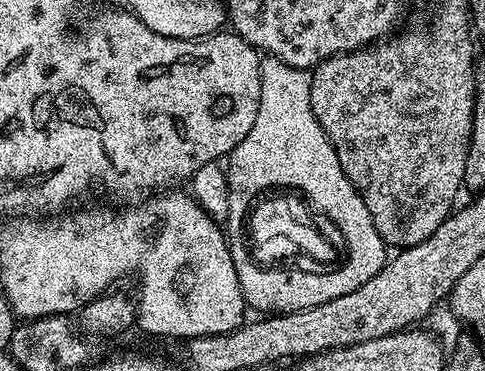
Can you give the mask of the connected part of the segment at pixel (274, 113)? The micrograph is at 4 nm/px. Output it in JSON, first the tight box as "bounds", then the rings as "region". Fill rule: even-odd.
{"bounds":[225,55,389,315],"region":[[[267,55],[259,62],[259,78],[261,91],[253,125],[235,144],[225,161],[225,236],[233,255],[233,266],[237,267],[237,283],[244,302],[250,308],[252,305],[260,309],[263,315],[286,315],[292,311],[313,309],[322,301],[334,301],[334,294],[327,289],[324,292],[317,290],[320,289],[317,280],[303,273],[263,273],[263,269],[255,269],[255,265],[247,261],[243,245],[239,242],[239,217],[243,217],[247,197],[251,197],[259,185],[275,185],[275,181],[280,181],[282,185],[299,185],[299,189],[307,189],[307,193],[315,197],[315,205],[320,205],[331,218],[335,218],[337,231],[347,238],[353,254],[354,278],[368,276],[373,279],[387,264],[389,251],[377,235],[359,192],[341,171],[337,155],[313,115],[308,74],[287,65],[278,56]]]}

